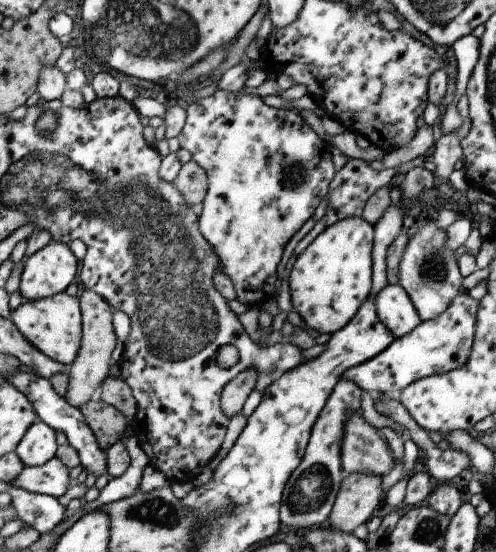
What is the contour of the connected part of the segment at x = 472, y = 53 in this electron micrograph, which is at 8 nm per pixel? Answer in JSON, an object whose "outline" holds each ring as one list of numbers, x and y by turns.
{"outline":[[468,34,455,41,451,45,451,49,455,52,455,59,457,60,458,73,455,97,459,99,466,94,466,86,479,60,480,39]]}

